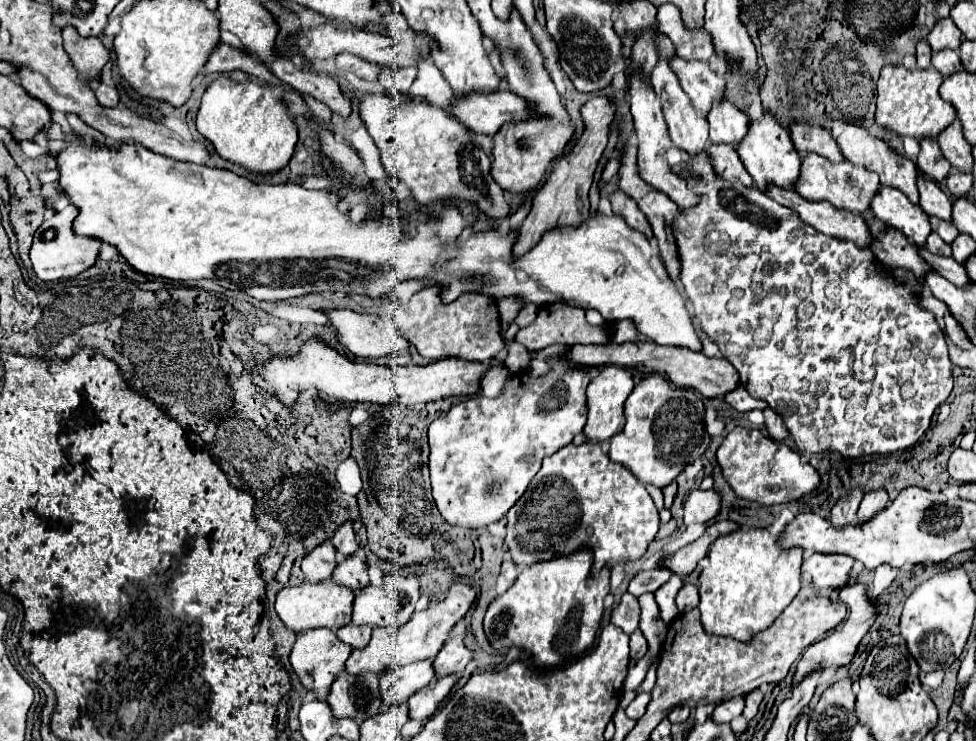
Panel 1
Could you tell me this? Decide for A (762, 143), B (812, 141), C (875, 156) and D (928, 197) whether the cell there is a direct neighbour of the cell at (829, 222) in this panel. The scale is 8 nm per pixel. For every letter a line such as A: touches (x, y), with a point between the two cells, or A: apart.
A: touches (776, 184)
B: apart
C: apart
D: apart

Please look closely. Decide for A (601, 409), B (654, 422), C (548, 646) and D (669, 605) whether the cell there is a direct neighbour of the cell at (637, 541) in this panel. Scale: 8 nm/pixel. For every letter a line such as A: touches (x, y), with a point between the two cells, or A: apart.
A: touches (593, 442)
B: touches (625, 467)
C: touches (569, 554)
D: apart

